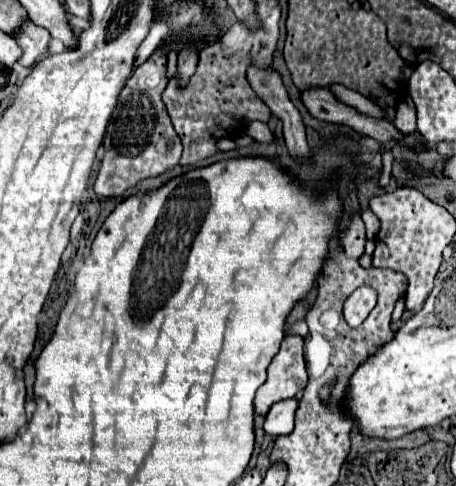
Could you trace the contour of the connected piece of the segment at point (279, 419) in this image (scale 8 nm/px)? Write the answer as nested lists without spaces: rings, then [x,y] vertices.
[[[286,398],[286,402],[278,402],[266,414],[264,430],[270,436],[290,434],[294,428],[294,410],[298,406],[298,398]]]

